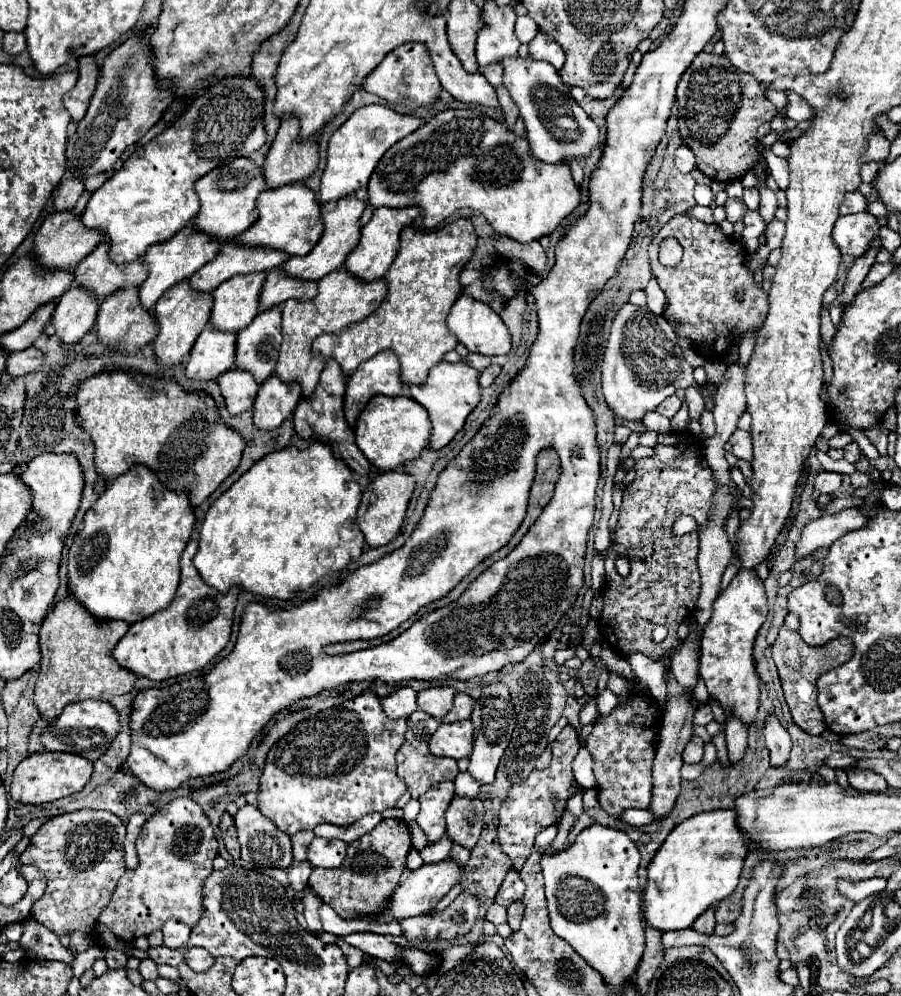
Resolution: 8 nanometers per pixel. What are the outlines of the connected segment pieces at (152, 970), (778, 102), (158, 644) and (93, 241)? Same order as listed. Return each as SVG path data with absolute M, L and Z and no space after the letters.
M150 958L140 960L140 968L138 968L138 972L142 974L142 978L144 978L144 980L156 980L156 978L158 978L156 964L154 964Z
M765 89L765 96L775 105L783 119L787 118L788 99L784 91Z
M194 532L186 550L182 552L182 574L174 602L168 608L158 610L156 614L130 626L126 636L114 648L114 658L120 666L150 680L168 680L202 670L224 650L232 634L232 616L240 588L232 586L226 594L220 594L216 588L208 586L192 564L196 552L198 534Z
M64 210L64 212L52 212L40 226L40 230L36 232L36 240L34 240L34 256L36 260L46 266L48 270L56 270L56 268L64 268L64 270L74 270L76 264L80 260L84 260L94 246L98 246L102 242L102 234L98 230L88 230L88 226L82 224L82 218L78 218L78 214L72 214L72 210Z

